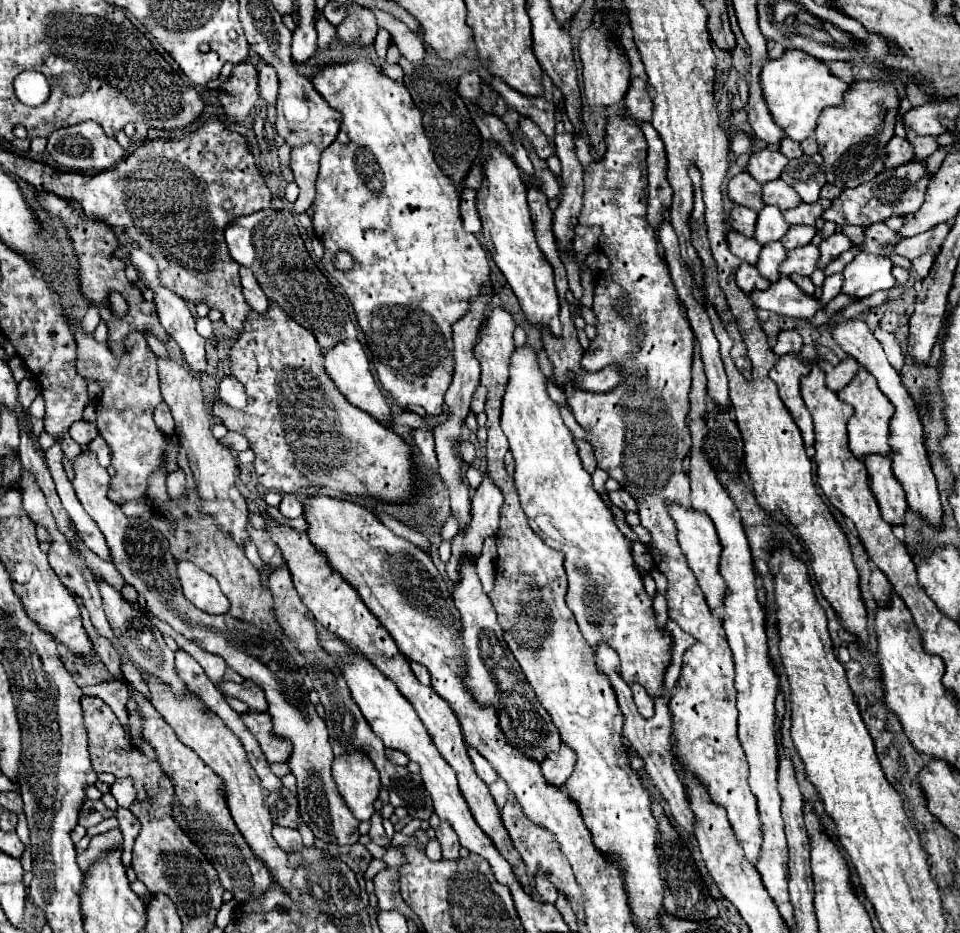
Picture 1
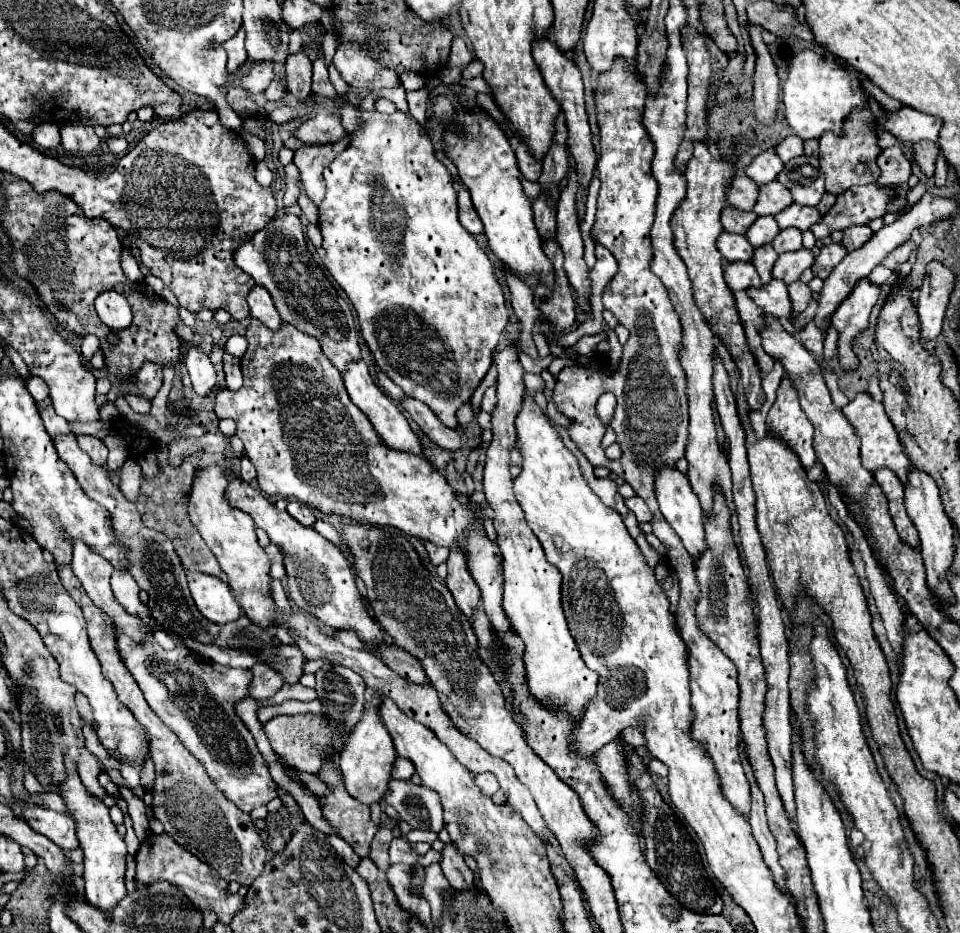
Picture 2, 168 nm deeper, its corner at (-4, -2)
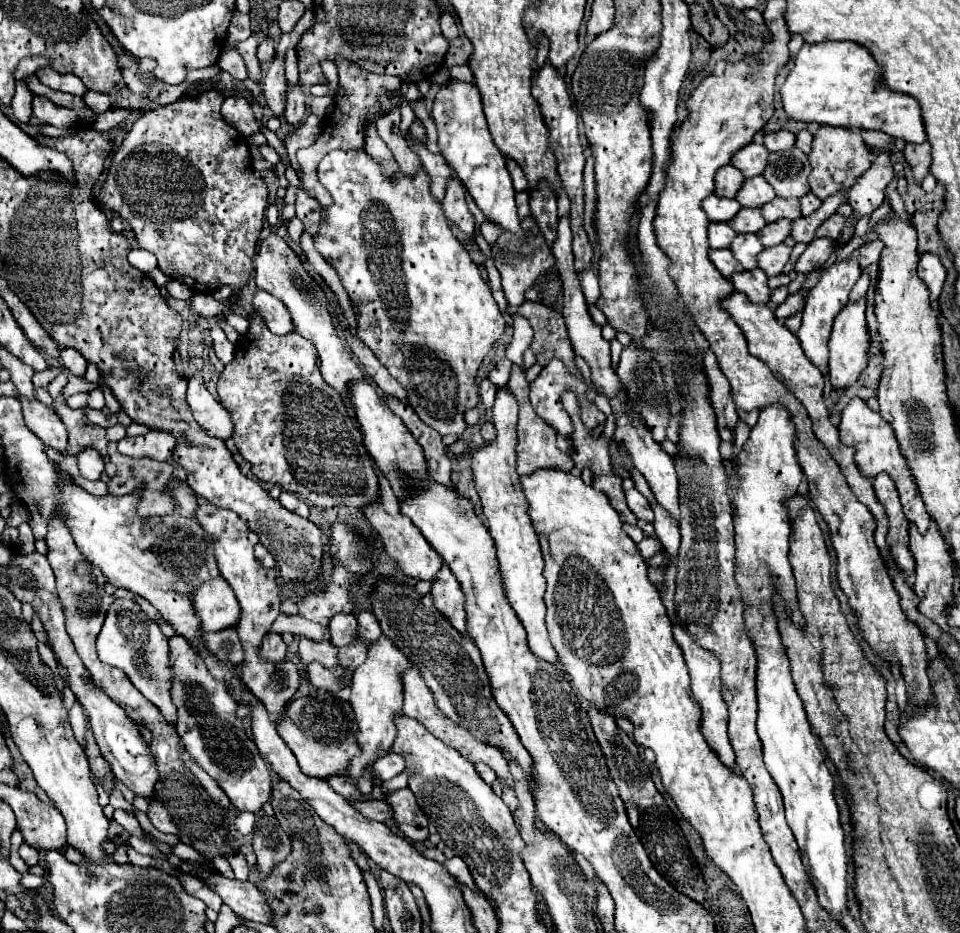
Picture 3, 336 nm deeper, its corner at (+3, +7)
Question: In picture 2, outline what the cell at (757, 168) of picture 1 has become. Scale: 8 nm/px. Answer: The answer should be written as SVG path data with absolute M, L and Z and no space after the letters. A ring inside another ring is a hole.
M766 150L752 160L752 164L746 168L746 176L750 176L758 186L762 186L776 180L782 168L784 168L784 162L776 156L776 152Z

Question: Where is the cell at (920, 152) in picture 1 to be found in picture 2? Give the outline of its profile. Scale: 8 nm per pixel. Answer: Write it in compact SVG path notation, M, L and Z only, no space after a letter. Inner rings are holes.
M924 140L924 142L914 144L914 158L916 158L916 162L920 164L920 168L924 170L926 176L934 174L934 162L936 162L938 154L940 154L940 148L934 142Z

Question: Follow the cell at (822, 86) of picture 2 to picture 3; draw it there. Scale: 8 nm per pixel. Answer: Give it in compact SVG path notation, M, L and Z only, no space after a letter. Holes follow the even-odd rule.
M829 41L819 45L805 43L795 57L795 67L781 87L783 107L797 121L817 121L831 127L857 127L883 131L905 143L927 139L921 107L917 99L891 91L883 85L881 65L873 55L853 41Z

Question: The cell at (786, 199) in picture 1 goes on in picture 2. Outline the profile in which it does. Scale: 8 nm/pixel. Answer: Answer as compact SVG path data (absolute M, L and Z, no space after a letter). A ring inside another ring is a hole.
M778 180L760 186L760 196L758 202L754 206L754 212L758 216L766 216L766 214L778 214L784 208L788 208L792 204L792 194L788 192L788 188L784 188Z

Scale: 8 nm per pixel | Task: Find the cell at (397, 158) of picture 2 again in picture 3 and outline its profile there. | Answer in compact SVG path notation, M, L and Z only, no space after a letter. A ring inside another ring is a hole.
M343 149L331 151L331 153L325 155L325 159L321 161L317 171L319 171L321 185L333 197L333 205L325 209L327 211L327 223L321 223L321 233L315 237L315 247L331 263L331 267L337 271L343 287L349 293L349 299L359 307L359 317L357 317L359 339L377 355L377 359L387 367L387 371L393 375L393 379L397 379L401 383L401 387L405 387L405 391L409 393L409 405L415 409L415 413L419 415L419 419L425 425L435 429L439 435L449 435L449 433L461 435L467 429L465 411L477 407L477 403L479 403L479 387L475 383L475 375L477 375L481 363L485 361L485 357L491 353L493 345L499 341L501 333L505 331L505 319L499 313L499 307L491 297L489 285L483 281L483 277L481 277L479 269L475 267L475 263L471 261L469 253L453 237L453 233L447 225L447 219L443 215L441 203L437 203L435 197L429 191L431 179L425 171L419 171L419 175L415 179L409 179L403 173L397 173L393 179L389 179L379 171L379 165L363 149L361 151L343 151Z

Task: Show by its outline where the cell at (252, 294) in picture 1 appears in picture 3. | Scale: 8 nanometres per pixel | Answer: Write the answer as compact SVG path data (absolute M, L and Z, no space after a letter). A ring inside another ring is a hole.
M257 291L253 297L253 307L255 311L265 319L267 327L277 333L277 335L289 335L295 331L289 309L277 301L277 297L265 293L265 291Z

